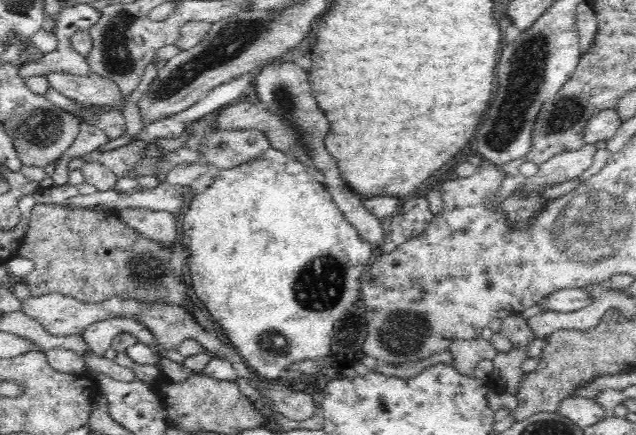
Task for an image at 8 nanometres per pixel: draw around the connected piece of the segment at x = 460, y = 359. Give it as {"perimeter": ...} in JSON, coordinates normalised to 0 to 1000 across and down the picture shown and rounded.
{"perimeter":[[[756,772],[744,779],[712,782],[706,807],[711,811],[708,837],[717,844],[717,853],[736,867],[742,867],[745,846],[761,823],[775,825],[783,814],[774,786]]]}

